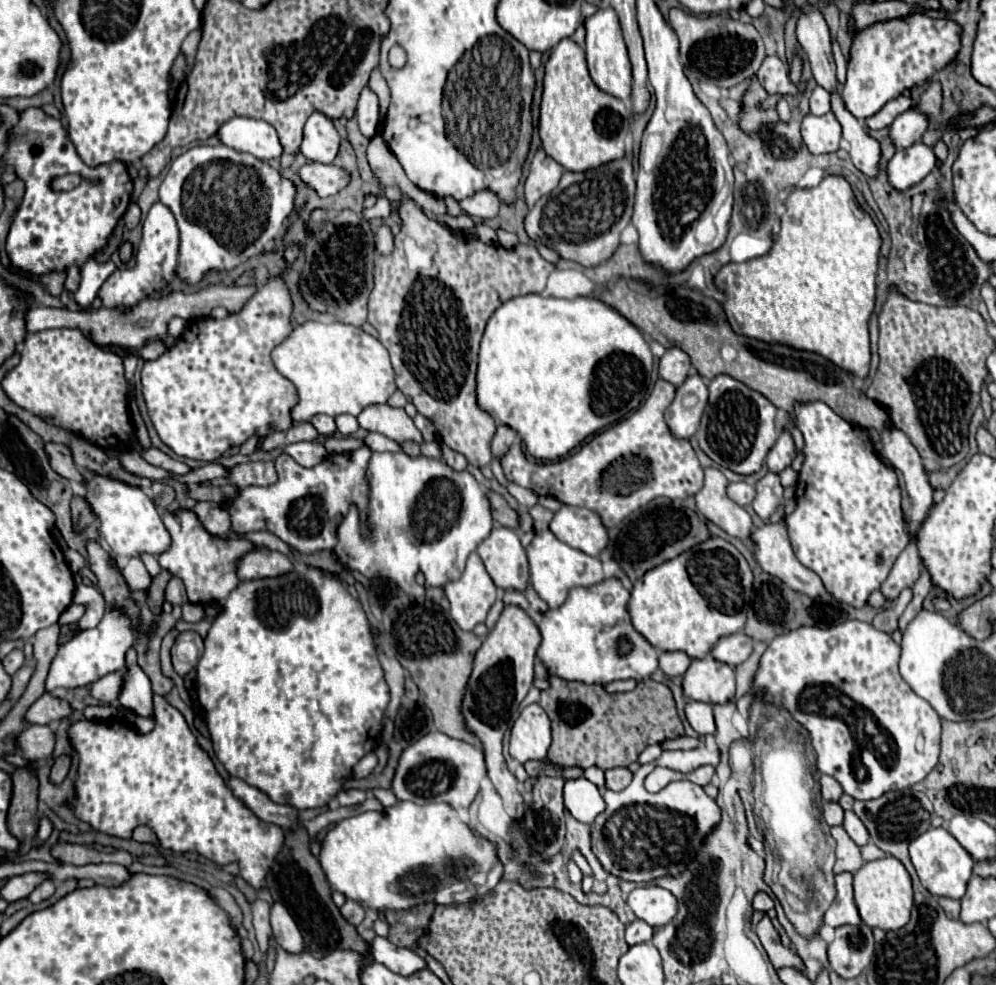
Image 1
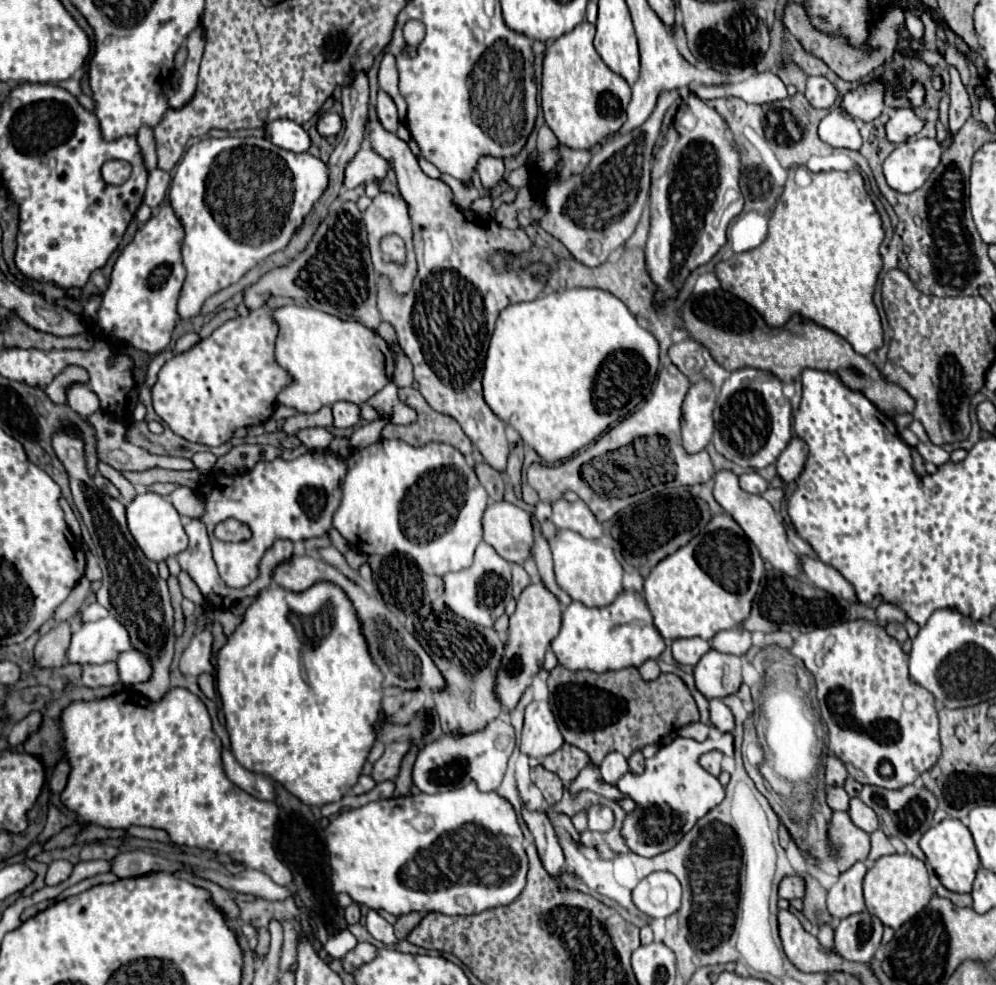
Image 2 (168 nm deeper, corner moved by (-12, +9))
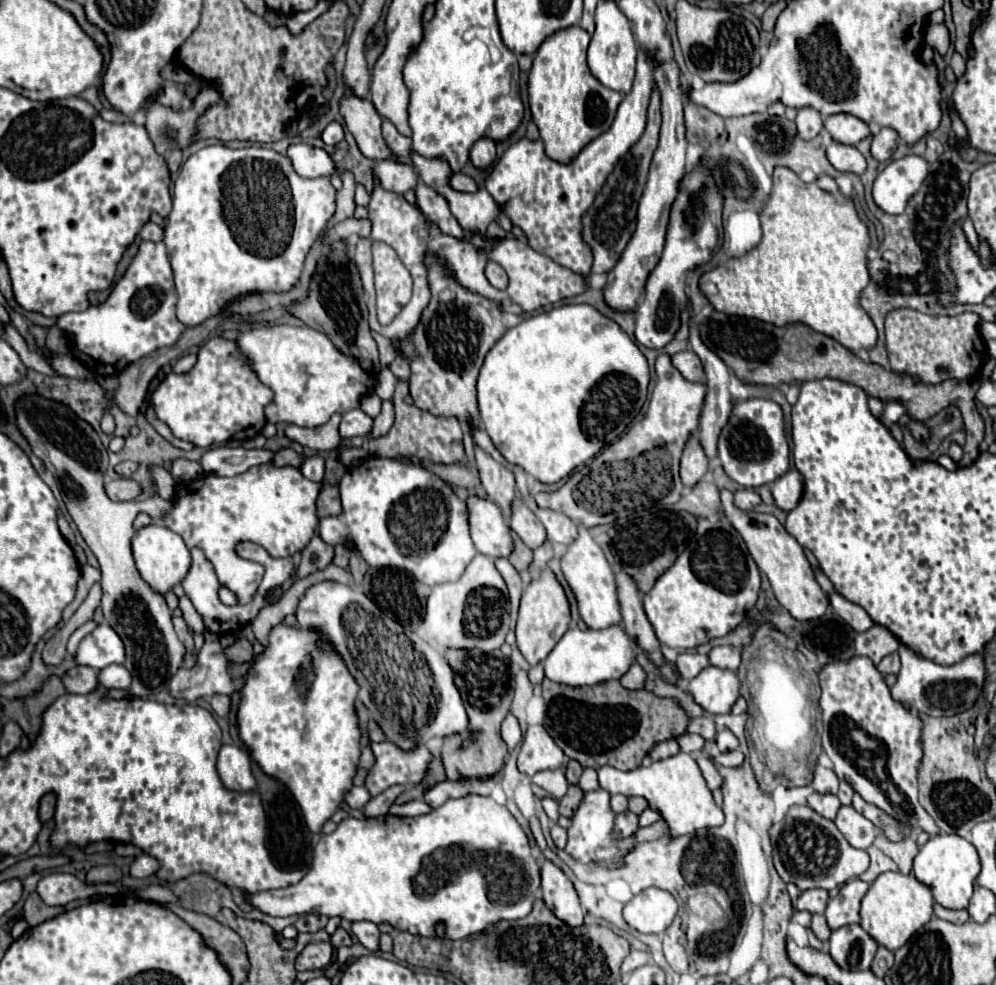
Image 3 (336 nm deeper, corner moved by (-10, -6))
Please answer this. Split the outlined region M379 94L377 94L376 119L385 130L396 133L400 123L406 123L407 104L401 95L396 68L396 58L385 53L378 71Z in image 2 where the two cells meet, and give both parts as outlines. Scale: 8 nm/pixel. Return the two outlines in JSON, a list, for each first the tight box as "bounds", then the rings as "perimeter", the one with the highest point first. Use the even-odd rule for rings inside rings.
[{"bounds":[378,53,407,123],"perimeter":[[[385,53],[380,63],[378,75],[380,90],[387,92],[391,96],[397,107],[400,123],[406,123],[407,104],[398,87],[399,76],[396,68],[396,58],[393,54]]]},{"bounds":[376,89,400,133],"perimeter":[[[379,89],[379,94],[377,94],[377,104],[376,104],[376,119],[385,130],[388,132],[396,133],[397,128],[400,125],[398,118],[397,107],[395,106],[393,99],[387,92]]]}]

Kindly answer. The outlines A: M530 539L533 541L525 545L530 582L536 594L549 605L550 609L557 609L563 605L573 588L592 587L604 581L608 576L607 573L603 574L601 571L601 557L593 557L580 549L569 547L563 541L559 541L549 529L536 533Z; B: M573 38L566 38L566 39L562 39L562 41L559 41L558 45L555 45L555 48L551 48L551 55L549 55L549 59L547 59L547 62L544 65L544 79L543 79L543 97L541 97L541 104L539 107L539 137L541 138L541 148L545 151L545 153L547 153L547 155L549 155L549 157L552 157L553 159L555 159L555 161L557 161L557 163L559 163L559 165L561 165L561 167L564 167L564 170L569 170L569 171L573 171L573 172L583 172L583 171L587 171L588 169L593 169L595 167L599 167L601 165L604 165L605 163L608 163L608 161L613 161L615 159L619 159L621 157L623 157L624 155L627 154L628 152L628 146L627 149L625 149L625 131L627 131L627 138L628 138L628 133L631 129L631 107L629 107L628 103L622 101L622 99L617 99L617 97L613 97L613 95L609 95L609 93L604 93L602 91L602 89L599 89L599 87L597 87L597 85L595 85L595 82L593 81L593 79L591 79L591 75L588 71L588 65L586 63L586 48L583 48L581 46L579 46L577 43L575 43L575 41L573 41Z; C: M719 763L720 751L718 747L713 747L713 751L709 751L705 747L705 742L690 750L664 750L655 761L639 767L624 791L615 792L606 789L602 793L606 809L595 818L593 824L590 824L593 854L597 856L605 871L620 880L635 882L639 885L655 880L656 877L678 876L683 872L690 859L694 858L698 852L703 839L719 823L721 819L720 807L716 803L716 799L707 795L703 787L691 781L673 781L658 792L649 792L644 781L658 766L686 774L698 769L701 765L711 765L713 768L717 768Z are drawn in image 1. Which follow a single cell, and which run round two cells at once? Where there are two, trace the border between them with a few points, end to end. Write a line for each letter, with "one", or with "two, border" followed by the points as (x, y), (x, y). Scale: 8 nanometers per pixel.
A: one
B: one
C: one

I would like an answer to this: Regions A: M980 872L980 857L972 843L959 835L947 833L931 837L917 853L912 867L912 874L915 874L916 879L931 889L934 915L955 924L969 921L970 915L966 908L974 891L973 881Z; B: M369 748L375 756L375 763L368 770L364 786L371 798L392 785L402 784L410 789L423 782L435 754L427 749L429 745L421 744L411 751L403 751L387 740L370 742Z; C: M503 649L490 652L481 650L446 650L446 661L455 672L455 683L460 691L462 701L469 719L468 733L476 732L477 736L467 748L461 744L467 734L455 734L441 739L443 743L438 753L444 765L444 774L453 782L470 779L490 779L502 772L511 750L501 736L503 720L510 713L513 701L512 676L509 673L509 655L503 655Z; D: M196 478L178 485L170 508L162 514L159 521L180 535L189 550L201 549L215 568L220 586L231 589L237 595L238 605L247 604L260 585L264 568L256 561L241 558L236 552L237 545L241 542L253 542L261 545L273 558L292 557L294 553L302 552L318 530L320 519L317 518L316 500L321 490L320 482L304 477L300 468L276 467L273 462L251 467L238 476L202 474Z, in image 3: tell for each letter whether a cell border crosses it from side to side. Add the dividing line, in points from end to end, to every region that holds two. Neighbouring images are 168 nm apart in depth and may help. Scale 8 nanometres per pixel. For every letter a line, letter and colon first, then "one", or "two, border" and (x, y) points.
A: two, border (934, 902), (953, 909), (965, 909)
B: one
C: one
D: one

